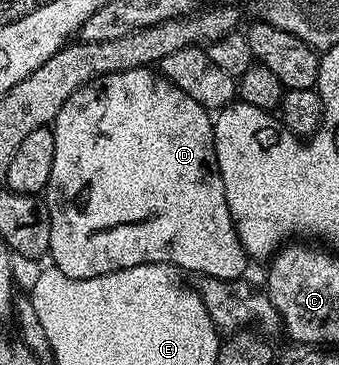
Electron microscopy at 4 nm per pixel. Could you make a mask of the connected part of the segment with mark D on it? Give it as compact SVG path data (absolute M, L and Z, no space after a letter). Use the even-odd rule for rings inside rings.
M135 67L126 71L112 71L109 75L103 75L96 79L92 79L86 87L80 87L63 105L63 109L59 109L59 113L53 118L51 130L55 137L55 161L51 161L51 177L49 184L46 185L43 192L43 202L45 208L49 210L49 220L51 221L51 241L49 242L49 250L47 252L52 266L58 267L67 277L75 277L76 279L90 279L91 277L99 277L107 273L115 273L122 271L128 267L135 265L147 265L148 263L164 263L178 272L194 271L197 277L210 277L212 279L227 279L237 281L242 278L241 275L245 271L245 262L247 256L243 245L237 236L235 225L231 221L231 209L227 209L227 193L223 193L223 177L219 173L219 165L217 164L217 154L215 153L215 145L213 144L213 125L214 120L211 118L210 112L203 105L199 105L199 101L195 101L191 97L187 97L187 93L183 93L183 89L179 89L171 80L165 78L164 75L149 67Z

